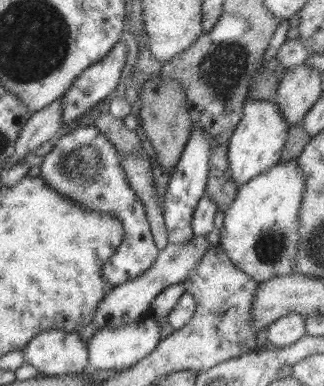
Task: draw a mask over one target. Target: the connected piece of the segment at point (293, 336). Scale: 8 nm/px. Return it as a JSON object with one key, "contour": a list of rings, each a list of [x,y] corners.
{"contour":[[[289,313],[268,328],[268,340],[275,347],[287,347],[305,336],[305,316],[299,313]]]}

